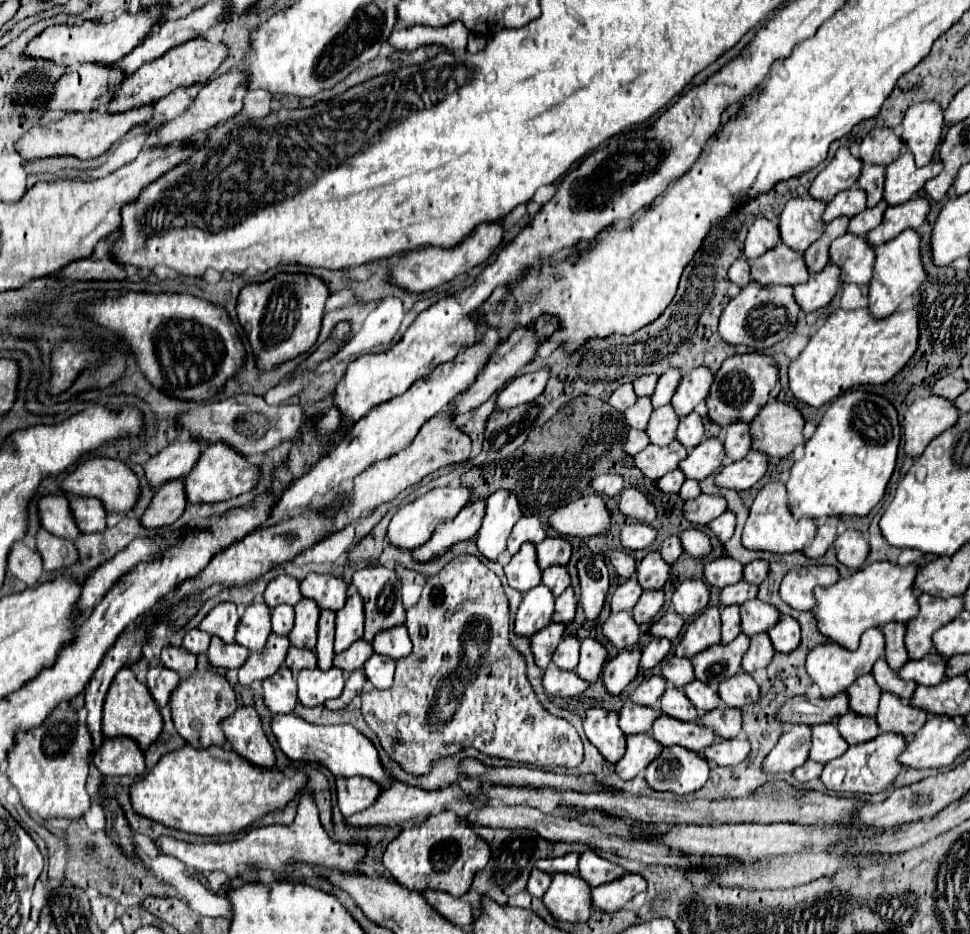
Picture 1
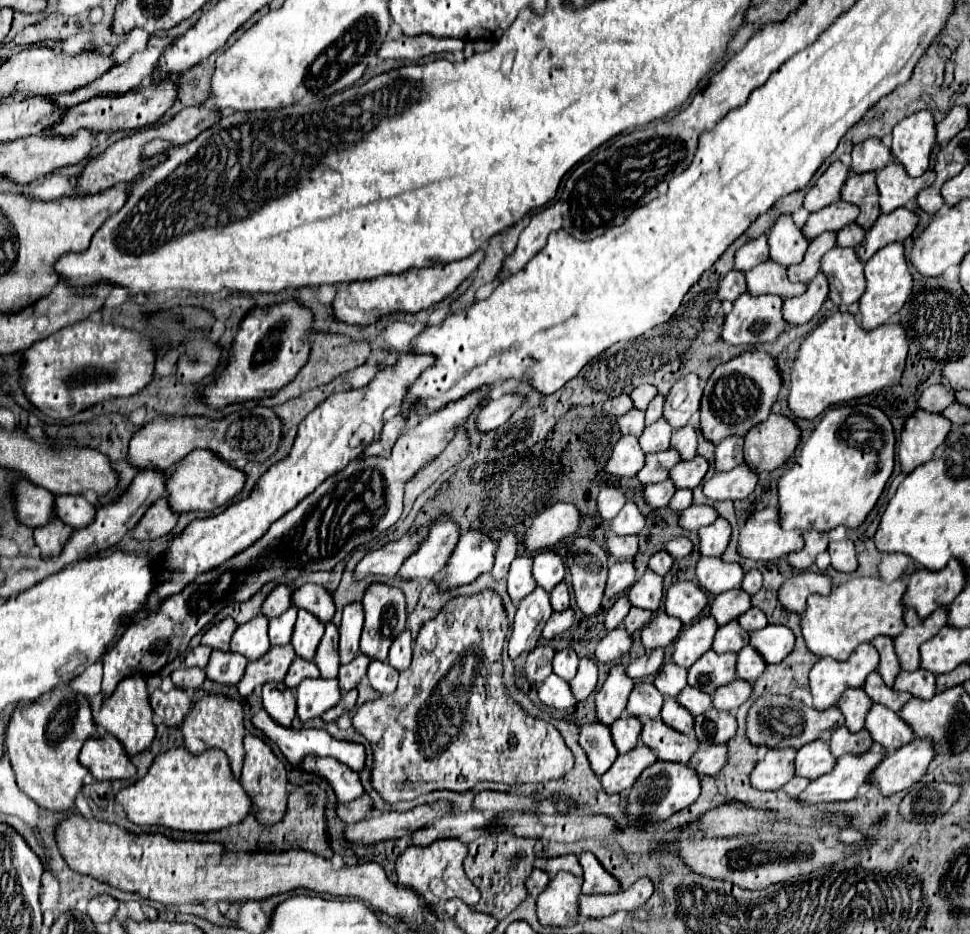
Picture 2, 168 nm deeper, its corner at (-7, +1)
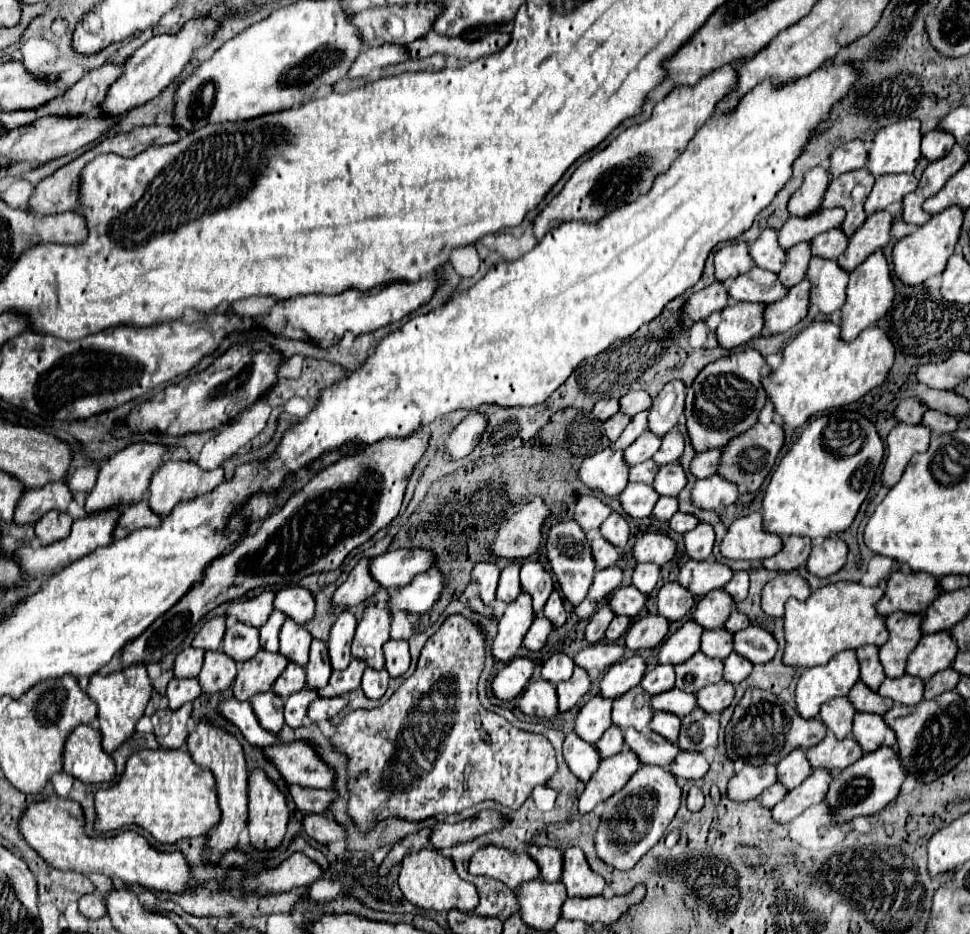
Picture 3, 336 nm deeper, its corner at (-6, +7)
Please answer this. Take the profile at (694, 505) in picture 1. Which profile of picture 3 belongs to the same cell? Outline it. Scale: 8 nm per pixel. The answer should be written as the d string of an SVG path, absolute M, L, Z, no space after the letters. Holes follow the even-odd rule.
M675 513L673 517L671 517L671 529L673 531L677 531L677 533L687 533L687 531L691 531L695 525L699 523L699 519L695 517L695 515L691 515L691 513Z

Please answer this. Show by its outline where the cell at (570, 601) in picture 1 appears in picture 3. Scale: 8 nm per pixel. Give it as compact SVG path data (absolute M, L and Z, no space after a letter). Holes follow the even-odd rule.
M539 615L539 617L535 617L535 621L533 621L533 625L531 625L529 633L525 635L523 647L531 649L531 651L537 651L537 649L541 649L541 647L545 645L545 641L547 641L547 635L549 635L551 631L553 631L553 627L551 627L551 623L547 623L547 617L545 617L545 615Z

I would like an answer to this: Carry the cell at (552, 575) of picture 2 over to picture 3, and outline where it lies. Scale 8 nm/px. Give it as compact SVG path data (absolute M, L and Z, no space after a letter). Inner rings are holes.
M527 559L521 565L521 587L523 591L531 593L533 609L537 615L553 591L553 575L541 561Z

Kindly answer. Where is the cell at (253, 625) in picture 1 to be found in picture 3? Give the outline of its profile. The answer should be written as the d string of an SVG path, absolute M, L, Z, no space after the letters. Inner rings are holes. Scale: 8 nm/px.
M229 623L227 631L225 631L225 639L223 639L223 651L235 659L235 661L247 661L251 657L255 657L255 653L259 651L259 629L257 627L247 627L247 623Z

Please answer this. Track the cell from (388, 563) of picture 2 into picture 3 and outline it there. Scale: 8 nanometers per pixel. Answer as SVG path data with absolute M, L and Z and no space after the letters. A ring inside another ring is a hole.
M369 557L359 559L359 563L349 573L347 581L337 587L337 591L333 595L333 603L357 605L357 603L369 599L379 589L379 583L375 583L375 579L371 579L371 571L367 571L369 565L371 565Z

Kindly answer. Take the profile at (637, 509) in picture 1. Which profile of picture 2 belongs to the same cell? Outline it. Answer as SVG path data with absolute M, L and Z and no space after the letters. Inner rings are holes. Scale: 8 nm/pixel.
M628 501L622 507L622 511L618 513L618 517L612 519L610 531L614 535L622 535L622 537L626 537L626 535L638 535L642 531L644 523L646 521L644 521L644 515L640 513L640 509L632 501Z

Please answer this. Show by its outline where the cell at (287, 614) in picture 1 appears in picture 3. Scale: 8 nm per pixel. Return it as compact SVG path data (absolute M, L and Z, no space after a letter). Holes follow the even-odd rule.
M273 611L269 621L259 629L261 631L261 647L267 651L279 651L279 631L285 623L285 615L281 611Z

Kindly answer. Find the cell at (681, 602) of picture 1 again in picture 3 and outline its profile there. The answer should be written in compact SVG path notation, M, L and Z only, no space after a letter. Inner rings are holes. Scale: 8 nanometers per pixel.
M677 581L665 583L659 589L659 595L657 595L659 615L663 615L669 621L683 619L693 605L695 605L695 597L691 595L691 591L679 587Z

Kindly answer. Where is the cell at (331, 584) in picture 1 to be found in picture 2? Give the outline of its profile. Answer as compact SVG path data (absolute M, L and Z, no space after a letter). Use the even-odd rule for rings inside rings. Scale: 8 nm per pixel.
M306 583L292 591L292 607L306 609L314 617L318 617L318 621L322 621L322 623L328 623L336 611L334 601L328 595L328 591L322 589L320 585L312 585L312 583Z

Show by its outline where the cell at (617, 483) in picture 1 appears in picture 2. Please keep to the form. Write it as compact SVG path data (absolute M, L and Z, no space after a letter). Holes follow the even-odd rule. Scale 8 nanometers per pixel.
M602 487L598 495L598 513L604 521L612 521L624 507L624 493L618 487Z

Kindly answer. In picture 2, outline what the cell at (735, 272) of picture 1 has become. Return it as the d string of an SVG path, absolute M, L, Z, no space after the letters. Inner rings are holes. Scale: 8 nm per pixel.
M730 271L716 289L716 299L718 301L736 301L744 293L744 273L734 273Z

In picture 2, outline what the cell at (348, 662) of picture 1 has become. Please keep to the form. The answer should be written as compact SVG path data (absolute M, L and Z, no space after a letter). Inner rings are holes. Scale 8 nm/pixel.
M358 655L352 663L342 665L340 667L340 675L338 675L340 691L346 693L346 691L354 689L360 683L360 679L366 675L368 665L370 665L370 657L364 657L364 655Z

